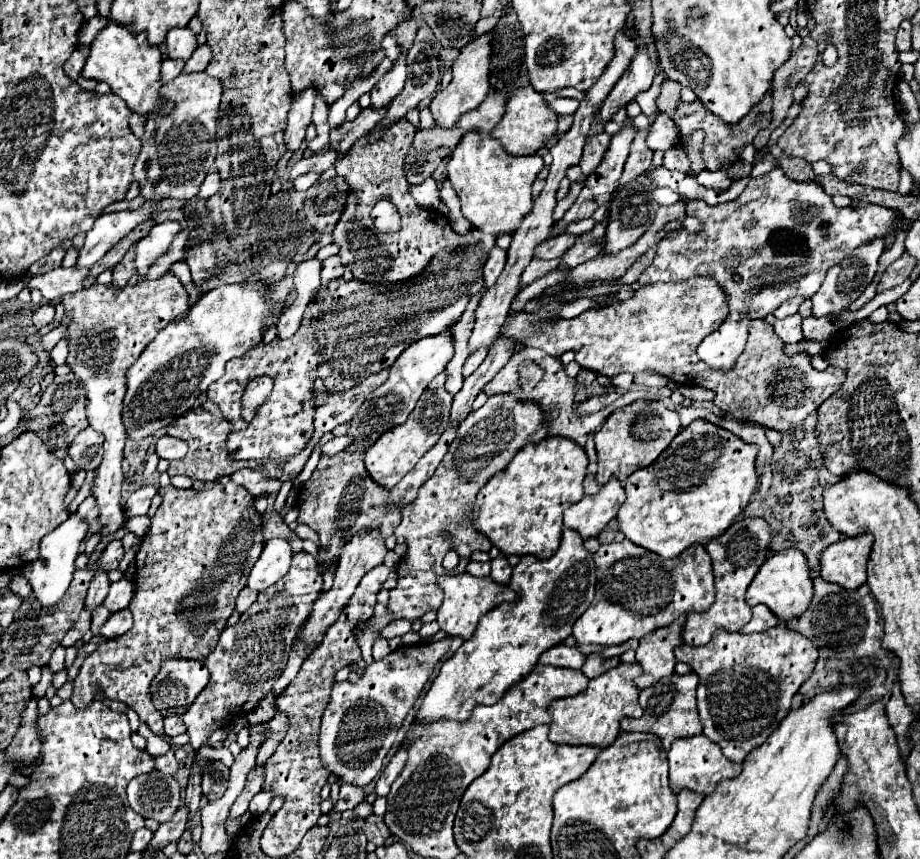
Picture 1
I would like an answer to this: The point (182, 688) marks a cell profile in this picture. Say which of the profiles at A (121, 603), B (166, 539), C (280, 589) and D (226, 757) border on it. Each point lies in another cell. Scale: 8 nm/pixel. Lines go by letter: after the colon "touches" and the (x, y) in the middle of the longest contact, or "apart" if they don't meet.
A: apart
B: touches (158, 672)
C: touches (202, 688)
D: apart

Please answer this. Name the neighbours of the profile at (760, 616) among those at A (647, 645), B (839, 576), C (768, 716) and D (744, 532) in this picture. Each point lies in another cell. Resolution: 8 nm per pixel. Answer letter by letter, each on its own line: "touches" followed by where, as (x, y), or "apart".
A: apart
B: apart
C: touches (758, 632)
D: touches (749, 621)

